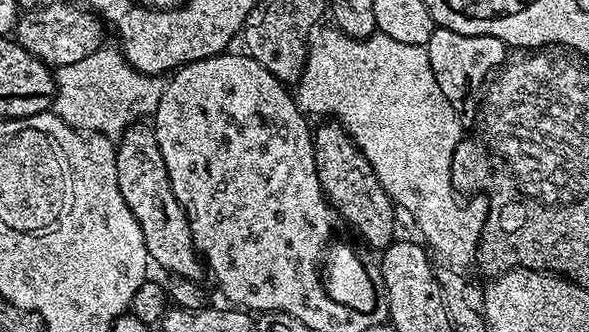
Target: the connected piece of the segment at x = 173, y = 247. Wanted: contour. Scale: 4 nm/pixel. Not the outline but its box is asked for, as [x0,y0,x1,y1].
[115,121,205,280]

